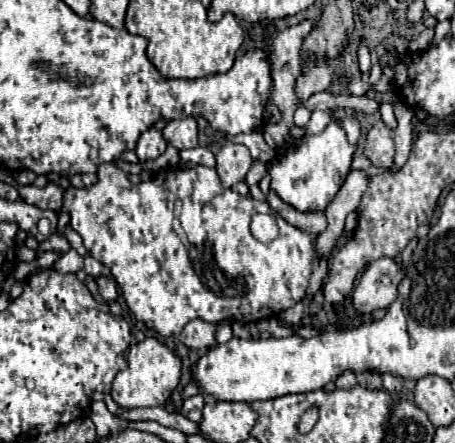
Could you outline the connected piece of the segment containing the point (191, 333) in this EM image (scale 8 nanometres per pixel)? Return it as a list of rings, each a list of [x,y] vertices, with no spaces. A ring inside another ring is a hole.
[[[193,320],[189,322],[179,340],[191,348],[191,350],[205,350],[205,348],[211,348],[215,344],[215,332],[217,332],[217,326],[221,322],[205,322],[205,320]]]

